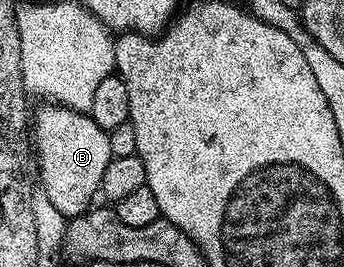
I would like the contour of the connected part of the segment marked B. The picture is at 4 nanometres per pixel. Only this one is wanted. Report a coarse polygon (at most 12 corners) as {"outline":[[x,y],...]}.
{"outline":[[84,111],[33,118],[37,182],[70,220],[92,209],[109,133]]}

